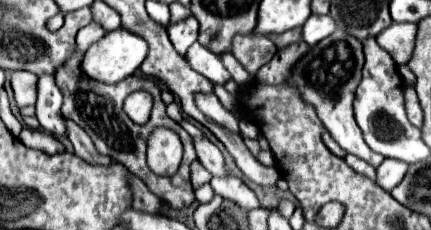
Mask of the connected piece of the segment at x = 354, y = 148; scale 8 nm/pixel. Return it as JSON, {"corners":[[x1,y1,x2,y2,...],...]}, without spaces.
{"corners":[[336,30,328,38,314,44,292,66,292,72,286,78,286,82,292,84,298,90,298,94,302,96,302,100,316,110,324,128,332,134,332,138,348,154,354,154,354,156,366,160,368,164,372,164,376,168,376,166,380,166,384,156,380,156,380,154,376,154,368,148,368,144,362,138,362,132,360,132,358,124,354,122,354,112,352,112,354,98,356,98,356,88,362,80,362,66,364,66,364,44,356,38,350,38,346,32]]}

